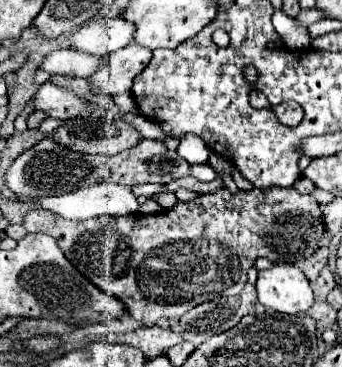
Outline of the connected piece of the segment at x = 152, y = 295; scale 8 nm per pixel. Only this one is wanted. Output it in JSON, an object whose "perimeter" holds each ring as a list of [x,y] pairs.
{"perimeter":[[[227,188],[223,190],[217,190],[213,194],[203,194],[199,196],[197,200],[191,200],[191,202],[177,202],[173,208],[169,210],[163,210],[159,214],[129,214],[129,216],[99,216],[99,218],[91,218],[91,220],[83,220],[83,222],[75,222],[75,220],[65,220],[61,216],[55,216],[47,210],[31,210],[25,214],[25,220],[23,220],[23,226],[27,232],[43,232],[43,234],[49,234],[57,240],[59,248],[63,250],[65,258],[83,274],[91,280],[91,284],[95,284],[97,288],[113,294],[115,298],[119,298],[125,306],[125,312],[129,316],[133,316],[135,320],[139,320],[141,324],[145,326],[153,326],[159,318],[175,318],[175,316],[181,316],[185,314],[187,310],[207,302],[207,300],[215,300],[215,298],[221,298],[221,296],[235,296],[241,292],[241,288],[245,286],[247,282],[247,270],[251,268],[253,260],[257,256],[263,256],[271,262],[293,262],[295,258],[305,258],[309,256],[317,246],[315,242],[321,238],[321,234],[325,232],[323,228],[323,222],[321,222],[321,212],[319,212],[319,206],[317,202],[311,198],[311,196],[303,196],[299,192],[295,192],[295,188],[269,188],[269,190],[251,190],[251,192],[239,192],[237,196],[231,194]]]}

